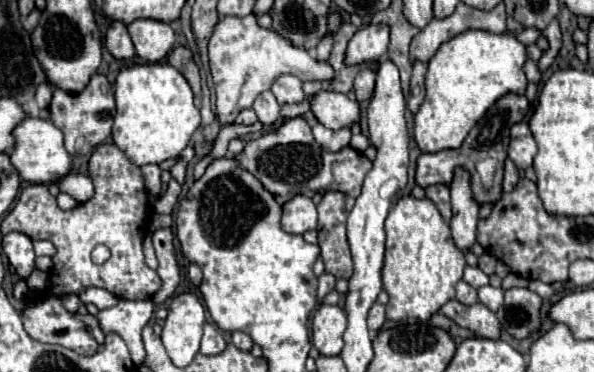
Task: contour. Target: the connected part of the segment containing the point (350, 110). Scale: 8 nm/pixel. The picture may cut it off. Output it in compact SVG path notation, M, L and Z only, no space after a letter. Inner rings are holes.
M320 90L308 98L312 114L318 118L320 124L326 128L338 130L342 126L350 126L360 120L360 106L358 102L350 102L346 94Z

